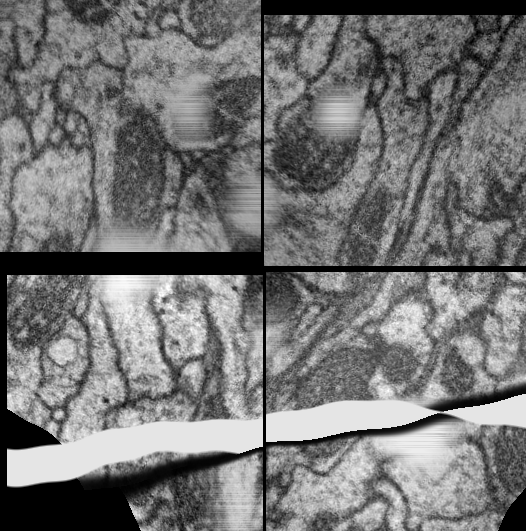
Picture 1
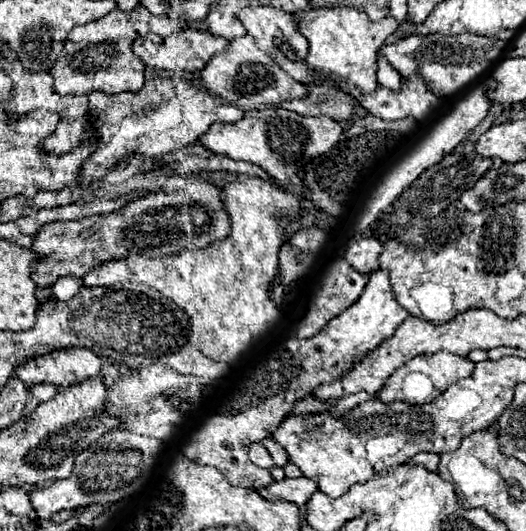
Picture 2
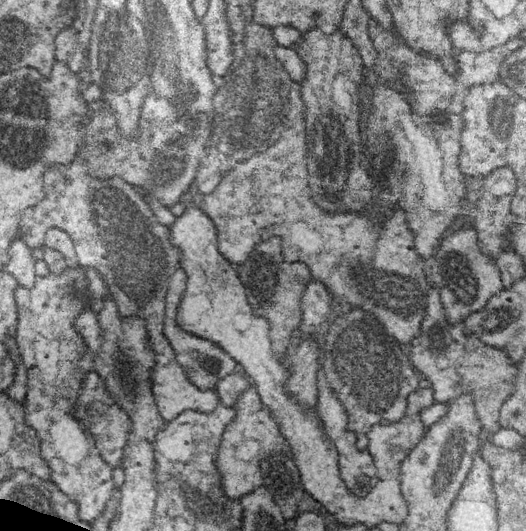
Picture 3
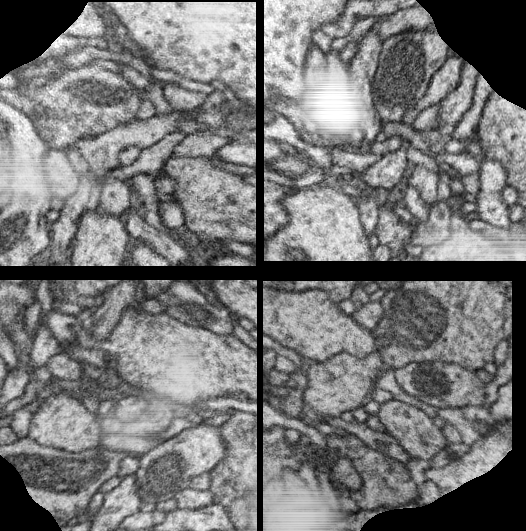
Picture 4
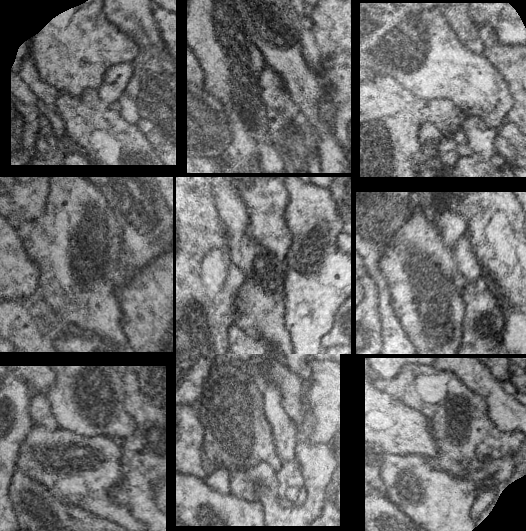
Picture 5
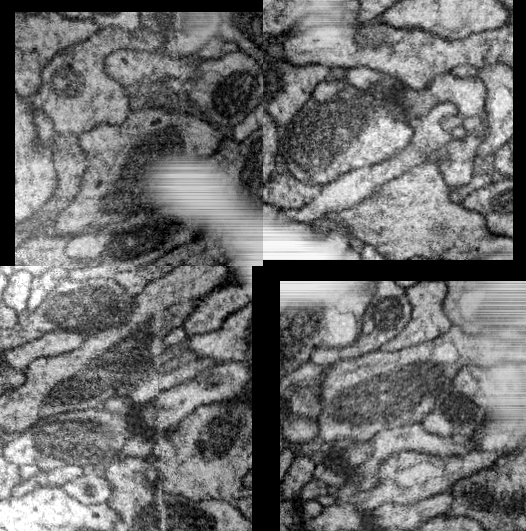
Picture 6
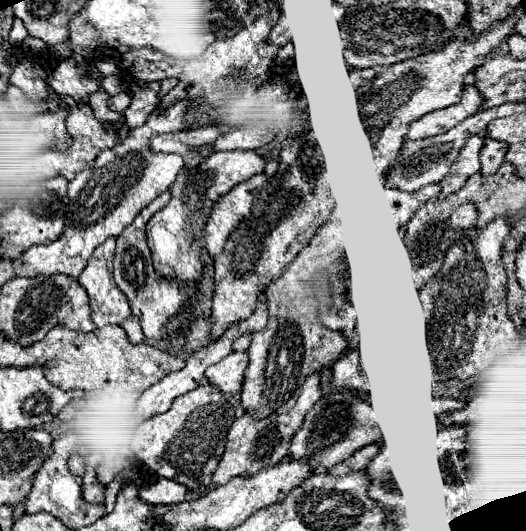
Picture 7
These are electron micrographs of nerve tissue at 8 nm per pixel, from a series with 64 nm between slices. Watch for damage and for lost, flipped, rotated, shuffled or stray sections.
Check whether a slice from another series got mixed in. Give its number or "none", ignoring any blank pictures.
4

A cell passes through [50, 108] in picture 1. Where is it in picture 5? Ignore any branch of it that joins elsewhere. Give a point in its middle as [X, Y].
[480, 136]

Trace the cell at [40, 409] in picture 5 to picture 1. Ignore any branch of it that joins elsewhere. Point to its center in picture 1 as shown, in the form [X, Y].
[513, 443]

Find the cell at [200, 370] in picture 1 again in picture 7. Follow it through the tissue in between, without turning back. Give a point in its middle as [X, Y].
[133, 327]

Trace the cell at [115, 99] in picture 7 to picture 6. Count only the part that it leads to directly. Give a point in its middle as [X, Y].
[310, 491]

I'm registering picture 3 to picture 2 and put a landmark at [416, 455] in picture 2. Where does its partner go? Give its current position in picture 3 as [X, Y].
[27, 383]

